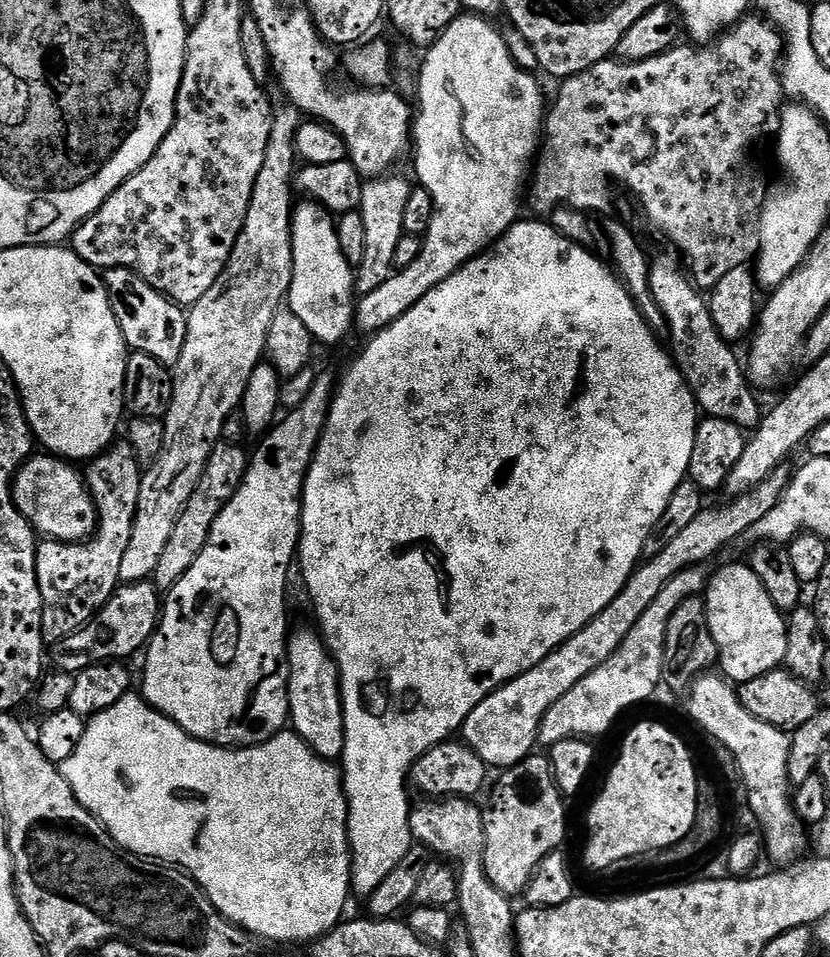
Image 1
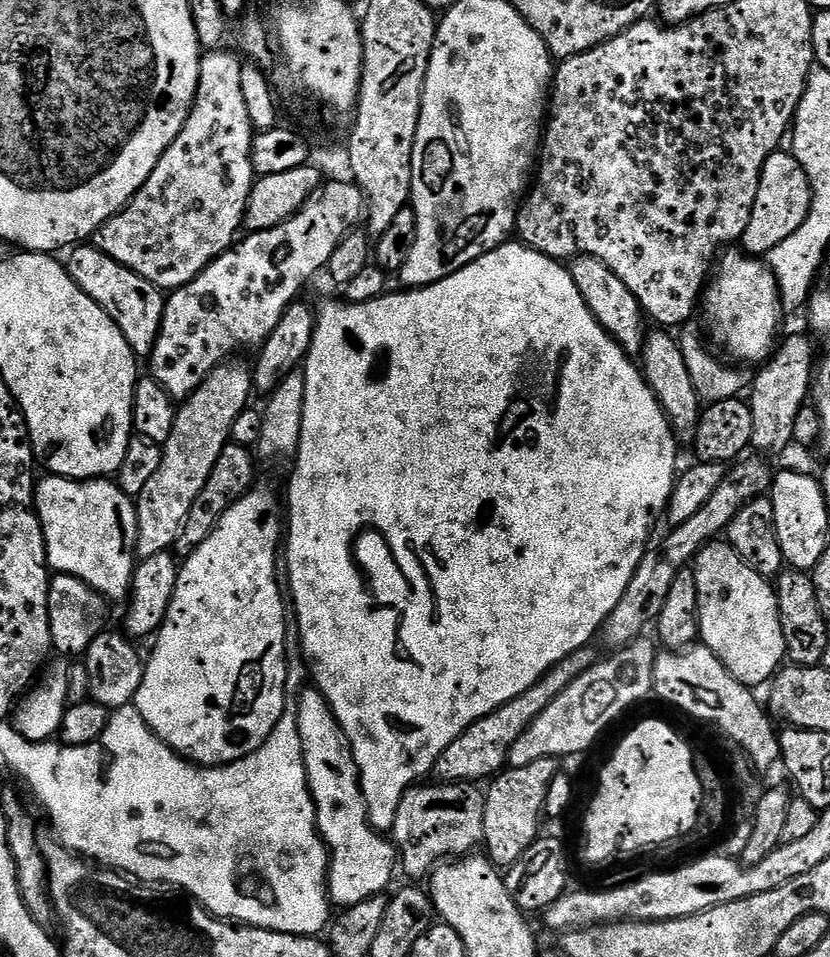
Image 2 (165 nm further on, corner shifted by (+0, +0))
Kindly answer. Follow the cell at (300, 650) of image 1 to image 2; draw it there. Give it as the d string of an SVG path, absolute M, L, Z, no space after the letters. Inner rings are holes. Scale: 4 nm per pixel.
M308 686L299 693L300 705L294 708L296 729L302 734L304 765L308 775L308 789L312 801L316 803L316 828L320 831L325 846L328 847L330 867L328 870L328 895L333 905L347 906L366 902L366 898L379 896L384 887L392 880L396 868L398 872L398 849L387 835L381 834L368 821L368 807L364 801L364 791L360 785L360 771L352 756L352 747L334 714L321 692Z

